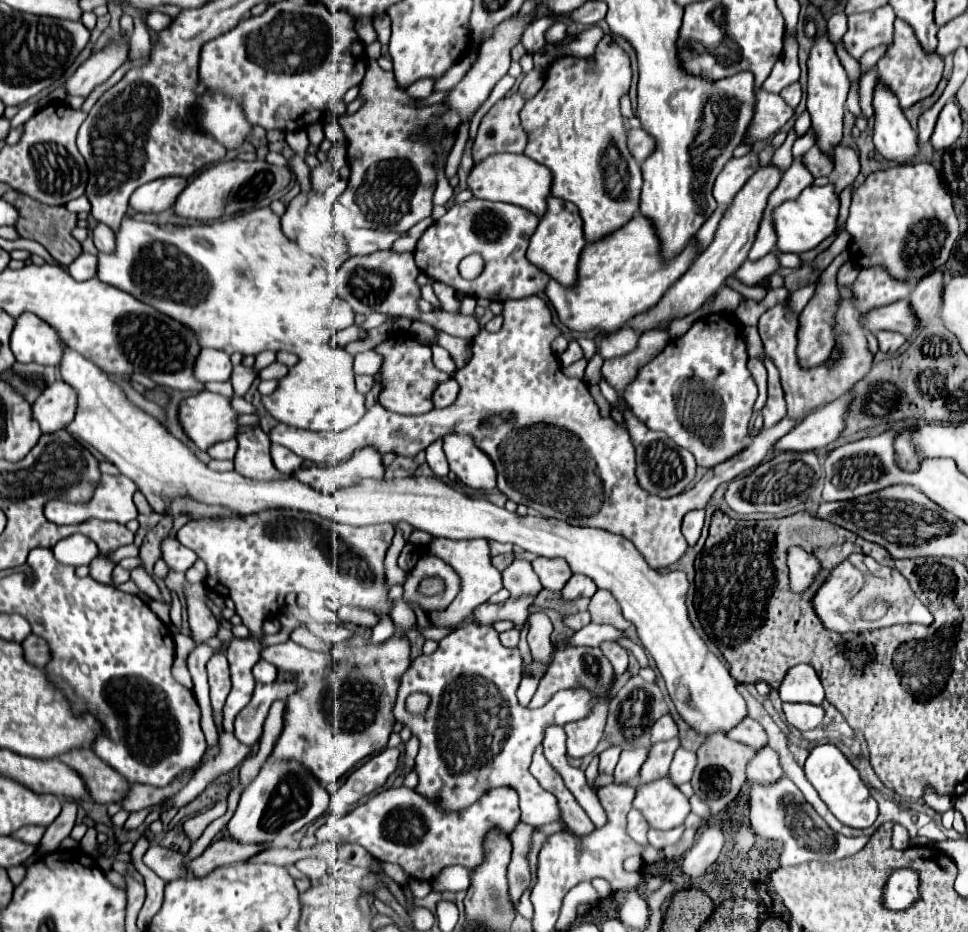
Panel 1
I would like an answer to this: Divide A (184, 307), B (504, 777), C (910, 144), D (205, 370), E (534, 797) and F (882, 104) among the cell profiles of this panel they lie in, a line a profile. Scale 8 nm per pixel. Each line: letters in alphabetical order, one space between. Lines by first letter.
A
B E
C F
D

